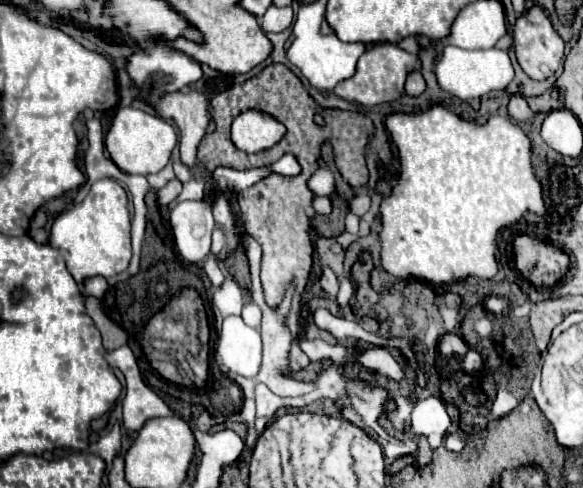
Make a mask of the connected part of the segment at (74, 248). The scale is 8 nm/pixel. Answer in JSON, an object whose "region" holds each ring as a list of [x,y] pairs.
{"region":[[[97,180],[87,198],[69,212],[63,212],[55,218],[51,226],[49,244],[53,248],[67,250],[67,268],[75,282],[83,282],[91,276],[115,276],[127,270],[131,260],[131,220],[129,220],[129,198],[125,188],[115,180]]]}

